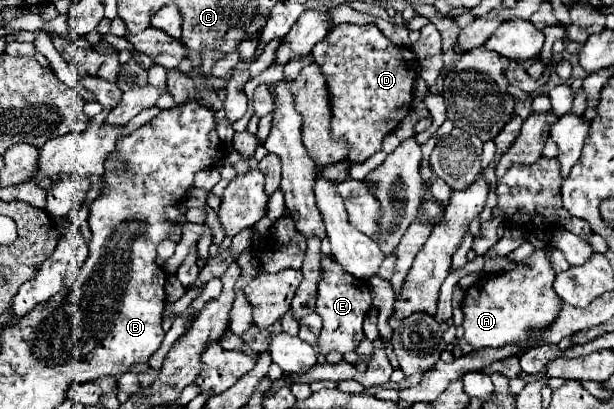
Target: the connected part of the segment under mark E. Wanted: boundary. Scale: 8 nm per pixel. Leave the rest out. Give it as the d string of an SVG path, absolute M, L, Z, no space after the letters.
M325 257L323 263L323 279L319 283L319 295L317 295L317 315L323 319L323 329L317 339L317 353L327 355L329 351L337 351L341 355L355 351L359 343L365 339L363 335L363 319L367 317L371 309L371 291L369 283L361 281L357 277L351 277L347 271L341 269L341 265L333 257Z

